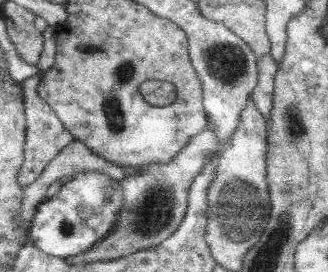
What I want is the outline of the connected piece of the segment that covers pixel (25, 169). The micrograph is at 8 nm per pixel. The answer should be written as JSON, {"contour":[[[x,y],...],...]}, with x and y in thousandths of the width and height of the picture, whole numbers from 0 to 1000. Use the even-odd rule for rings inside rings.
{"contour":[[[113,276],[76,290],[67,305],[73,338],[73,419],[79,434],[79,518],[73,529],[73,592],[52,636],[52,662],[67,691],[95,676],[131,621],[168,581],[168,570],[207,529],[226,518],[226,500],[198,478],[195,456],[140,375],[119,353],[113,320],[125,287]]]}

